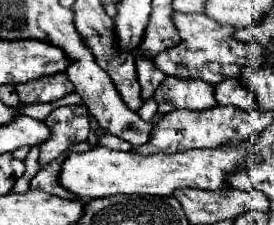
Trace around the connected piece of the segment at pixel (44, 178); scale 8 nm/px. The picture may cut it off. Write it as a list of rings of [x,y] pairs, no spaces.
[[[67,154],[59,156],[57,160],[53,160],[49,166],[41,168],[35,178],[31,180],[31,190],[43,190],[43,192],[49,192],[49,194],[55,194],[59,198],[65,198],[65,200],[77,200],[71,192],[67,192],[65,188],[61,188],[57,184],[57,176],[59,176],[59,170],[61,170],[61,164],[63,160],[67,158]]]

